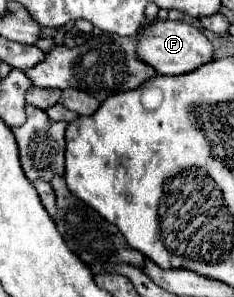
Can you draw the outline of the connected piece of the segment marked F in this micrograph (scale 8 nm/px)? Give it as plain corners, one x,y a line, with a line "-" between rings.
157,21
151,27
145,27
145,31
139,37
137,53
141,59
157,69
159,75
185,75
195,71
197,67
213,61
215,47
213,43
193,25
183,21

